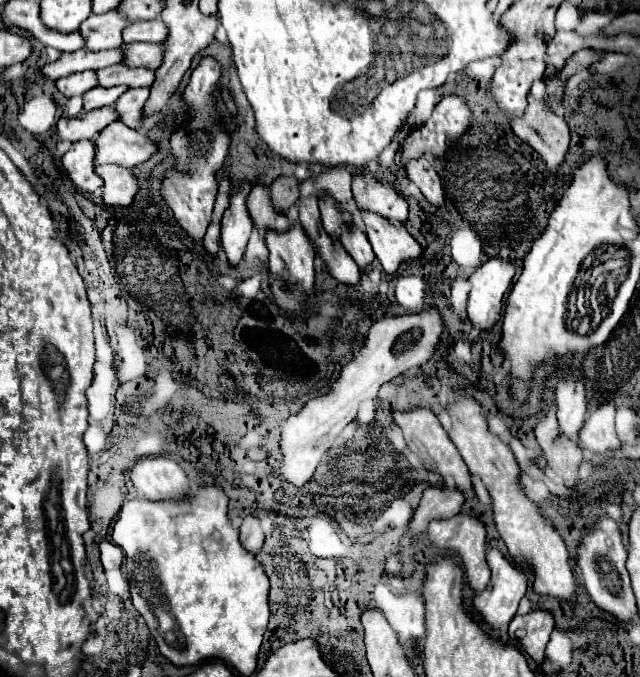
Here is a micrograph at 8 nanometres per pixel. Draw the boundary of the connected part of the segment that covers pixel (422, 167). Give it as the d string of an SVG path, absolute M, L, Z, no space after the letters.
M418 157L418 159L410 159L406 163L406 175L408 179L424 193L424 197L432 203L442 207L444 205L444 195L442 195L442 185L440 185L440 177L434 171L434 165L426 159L426 157Z

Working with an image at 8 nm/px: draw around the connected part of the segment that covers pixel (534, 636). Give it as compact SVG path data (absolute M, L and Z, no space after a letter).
M534 609L526 615L516 615L510 621L508 635L512 639L518 639L518 643L528 651L528 655L536 661L544 661L544 649L550 639L550 633L554 629L554 617L550 611Z

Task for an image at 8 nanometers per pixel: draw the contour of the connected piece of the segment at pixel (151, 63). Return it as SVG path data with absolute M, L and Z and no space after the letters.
M134 43L130 45L130 55L126 55L124 63L134 67L150 67L158 69L164 61L164 45L162 43Z

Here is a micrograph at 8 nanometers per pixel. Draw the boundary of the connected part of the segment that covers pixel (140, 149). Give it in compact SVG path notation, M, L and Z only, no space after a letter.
M120 121L112 123L102 135L98 135L96 147L96 165L122 163L124 167L136 167L158 153L158 143Z

